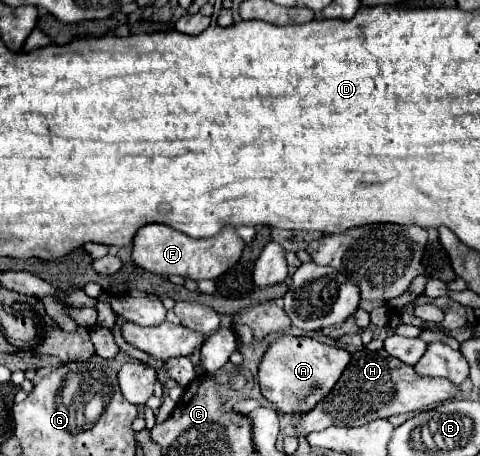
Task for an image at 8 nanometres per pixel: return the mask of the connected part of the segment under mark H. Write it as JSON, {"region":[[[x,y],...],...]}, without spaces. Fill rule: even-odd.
{"region":[[[367,347],[353,353],[351,363],[343,371],[341,379],[333,387],[333,391],[307,415],[301,417],[299,435],[307,435],[311,431],[327,429],[329,425],[339,427],[361,427],[375,419],[389,419],[399,413],[413,413],[429,409],[431,403],[443,403],[461,395],[461,389],[447,379],[439,377],[421,377],[411,365],[401,363],[385,349],[369,351]]]}

